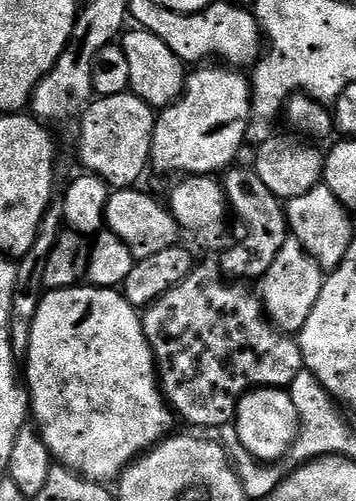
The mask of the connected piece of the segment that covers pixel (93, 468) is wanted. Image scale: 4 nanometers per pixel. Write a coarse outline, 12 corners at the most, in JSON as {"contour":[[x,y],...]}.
{"contour":[[48,291],[23,358],[60,465],[93,482],[170,437],[142,315]]}

